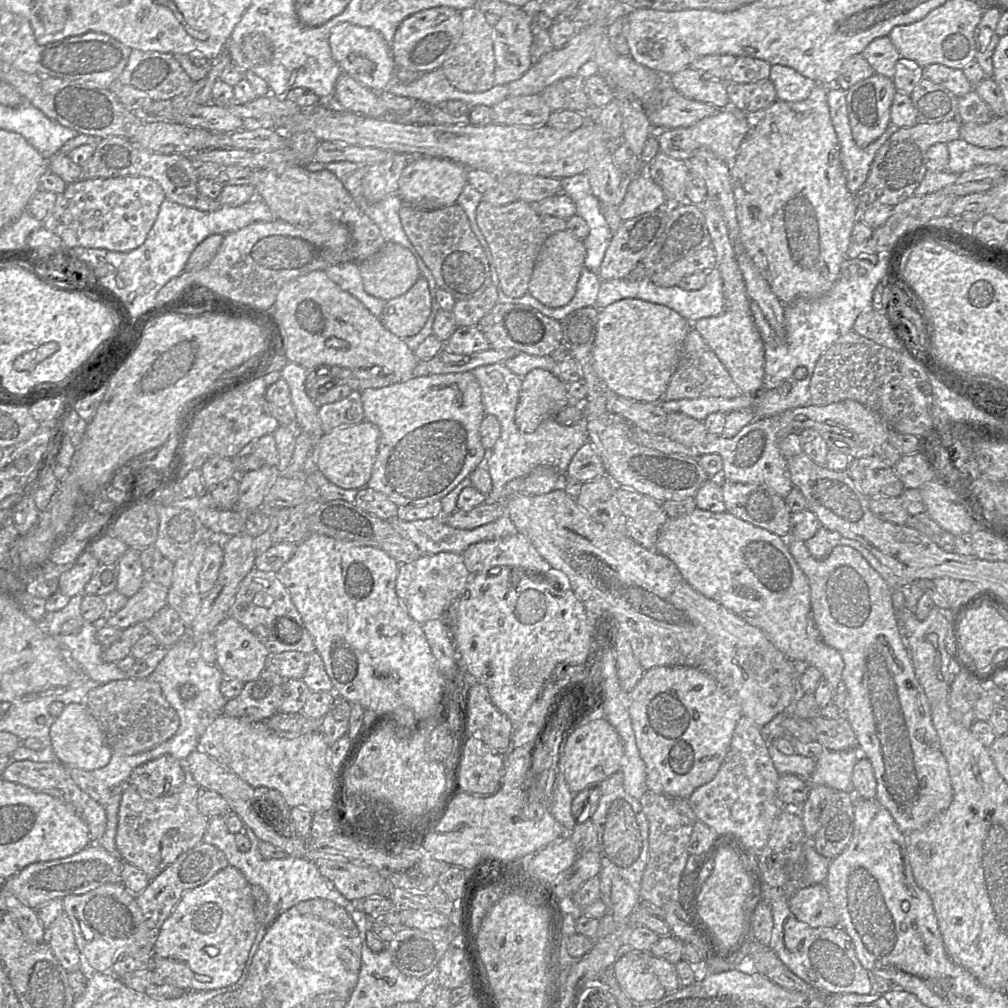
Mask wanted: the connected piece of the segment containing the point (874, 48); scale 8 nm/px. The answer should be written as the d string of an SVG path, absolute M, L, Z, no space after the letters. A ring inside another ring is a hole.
M889 35L875 38L861 53L875 73L893 79L900 55Z

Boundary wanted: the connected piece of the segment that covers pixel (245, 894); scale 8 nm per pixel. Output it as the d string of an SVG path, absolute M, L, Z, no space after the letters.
M228 865L225 869L215 874L206 884L187 891L182 896L170 916L165 920L162 927L156 934L156 941L153 947L152 967L150 969L158 973L167 982L187 991L210 991L231 986L242 976L250 950L256 938L258 928L259 924L255 916L255 902L252 895L251 884L247 881L240 870Z

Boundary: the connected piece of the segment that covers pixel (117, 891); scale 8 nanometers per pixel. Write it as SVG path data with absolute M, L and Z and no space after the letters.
M106 883L86 894L68 895L63 898L64 911L71 920L76 944L95 972L111 973L112 966L125 948L156 934L147 928L136 896L131 894L123 883Z

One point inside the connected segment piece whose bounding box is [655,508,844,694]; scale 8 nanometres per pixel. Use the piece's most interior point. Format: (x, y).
(749, 570)

